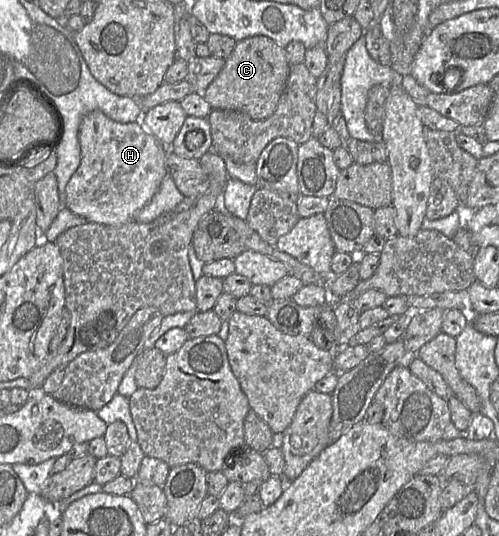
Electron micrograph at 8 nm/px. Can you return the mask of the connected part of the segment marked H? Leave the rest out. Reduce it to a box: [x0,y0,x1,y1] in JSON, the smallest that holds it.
[64,110,169,225]

